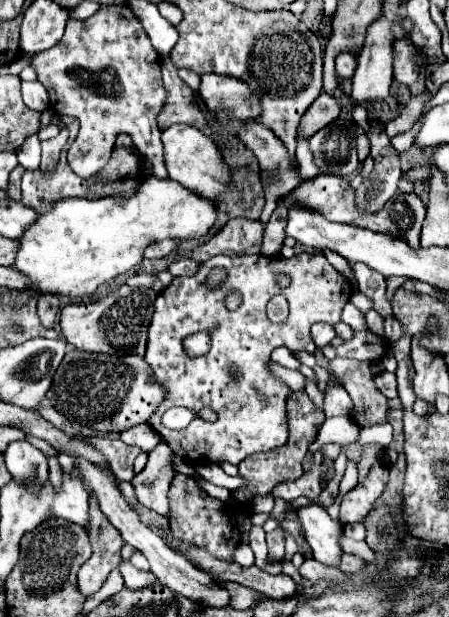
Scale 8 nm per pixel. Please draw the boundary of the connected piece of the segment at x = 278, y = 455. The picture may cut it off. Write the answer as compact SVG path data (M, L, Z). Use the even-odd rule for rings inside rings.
M293 393L289 397L289 443L285 443L285 447L279 447L277 451L269 451L269 453L257 453L257 455L249 455L243 463L239 463L239 475L243 475L245 479L249 479L249 487L237 489L233 491L233 499L235 505L245 509L245 503L255 495L255 493L269 493L275 485L283 483L283 481L293 481L299 479L303 475L303 459L307 455L309 445L315 441L319 427L323 425L325 415L321 409L317 409L309 397L305 393Z

